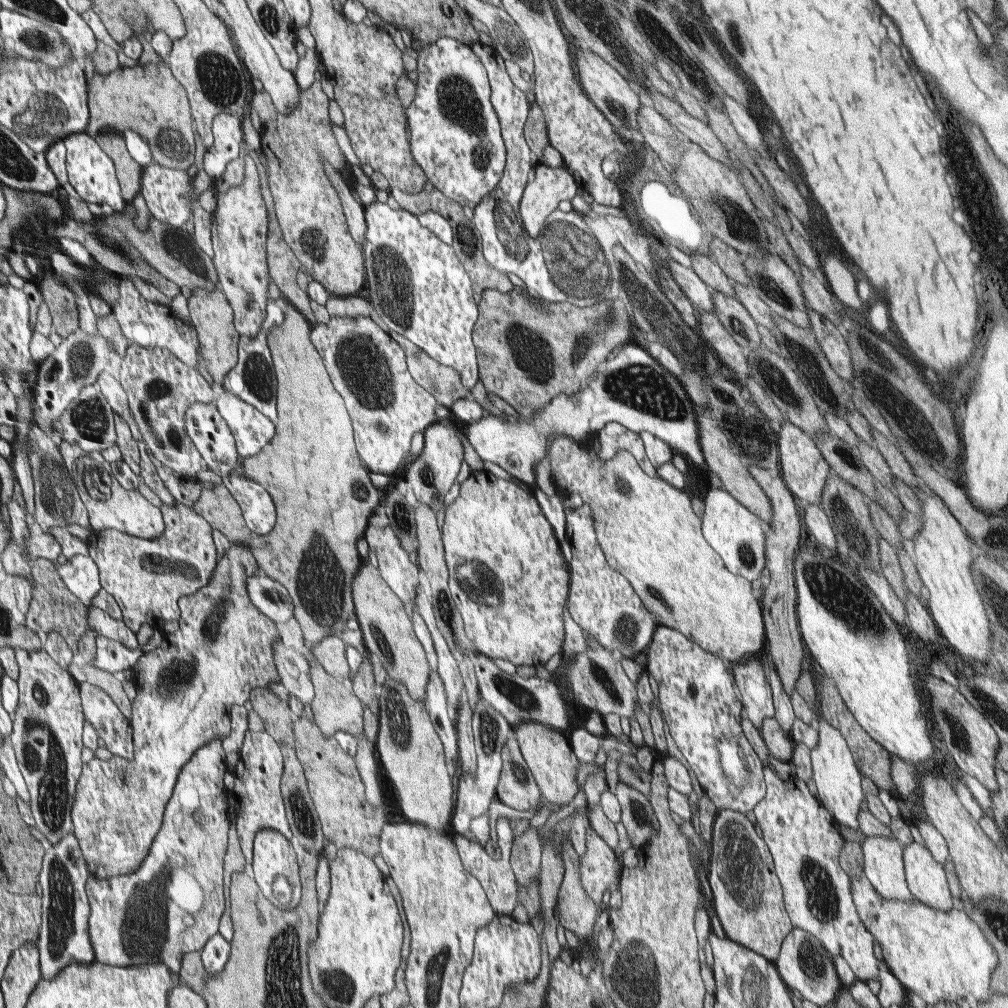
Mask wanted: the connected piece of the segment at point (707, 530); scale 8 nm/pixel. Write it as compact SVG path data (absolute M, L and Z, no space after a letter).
M710 488L704 504L706 509L703 517L703 534L708 544L719 553L720 558L732 573L746 580L760 578L762 570L767 566L767 557L764 556L764 541L767 534L764 522L724 489Z

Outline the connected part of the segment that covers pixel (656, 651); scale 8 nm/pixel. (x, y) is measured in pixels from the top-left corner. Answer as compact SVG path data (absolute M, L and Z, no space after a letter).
M662 625L656 627L655 636L650 647L646 649L646 656L648 659L645 670L658 683L660 708L669 726L670 734L706 796L718 810L727 809L744 814L753 810L766 796L767 786L762 760L752 749L740 726L740 712L744 708L739 693L736 692L735 678L732 677L734 663L706 651L678 629Z

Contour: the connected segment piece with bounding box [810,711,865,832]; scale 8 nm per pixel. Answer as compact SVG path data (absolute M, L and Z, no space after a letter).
M816 711L816 722L814 725L818 730L818 745L812 747L810 756L812 758L812 777L817 786L816 790L818 790L817 799L830 812L830 815L838 825L846 825L846 827L850 827L853 831L858 832L857 813L864 808L862 802L865 799L861 786L862 775L856 766L856 761L842 733L830 725L830 723L826 722L826 719L818 711Z

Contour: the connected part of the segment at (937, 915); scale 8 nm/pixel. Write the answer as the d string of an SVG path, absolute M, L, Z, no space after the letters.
M865 876L850 878L850 893L854 898L858 916L880 945L883 962L905 989L914 992L931 1006L938 1001L956 1001L957 998L966 1000L966 996L974 996L978 1002L988 1001L992 997L990 975L997 966L997 955L980 926L964 910L954 907L950 911L934 909L914 896L912 901L886 899L877 893Z

